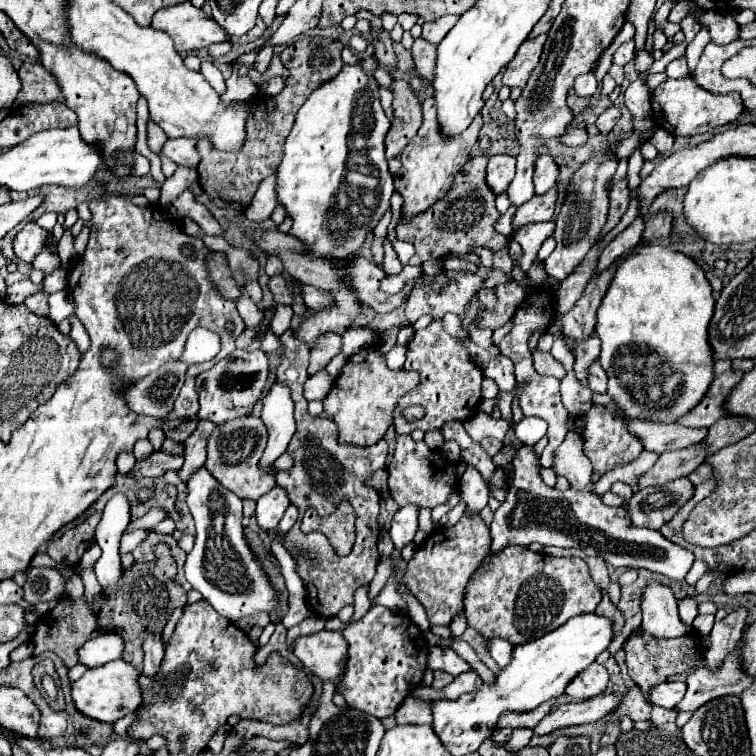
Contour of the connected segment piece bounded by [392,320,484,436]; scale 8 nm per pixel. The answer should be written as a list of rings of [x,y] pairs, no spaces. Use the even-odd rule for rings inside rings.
[[[432,320],[432,324],[424,330],[418,330],[412,338],[416,350],[412,354],[406,354],[406,362],[404,362],[404,370],[414,370],[420,374],[420,382],[414,390],[410,390],[408,394],[404,394],[394,408],[394,430],[396,436],[400,434],[412,434],[412,430],[438,430],[442,428],[446,422],[452,420],[468,420],[478,412],[478,404],[480,404],[480,384],[482,384],[482,370],[474,364],[474,360],[470,360],[468,350],[458,342],[456,336],[450,336],[448,332],[444,332],[442,328],[442,320]],[[408,404],[420,404],[426,408],[426,416],[418,422],[404,422],[402,418],[402,410]]]

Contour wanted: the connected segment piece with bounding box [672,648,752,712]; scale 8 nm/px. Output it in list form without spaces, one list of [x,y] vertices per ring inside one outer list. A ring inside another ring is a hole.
[[[736,648],[726,658],[726,662],[720,666],[720,670],[716,670],[716,672],[706,670],[706,666],[692,670],[686,676],[686,694],[684,694],[682,702],[678,702],[678,706],[674,706],[672,710],[694,712],[702,704],[706,704],[718,696],[728,696],[728,694],[740,696],[742,690],[746,690],[752,684],[752,676],[748,676],[742,670],[738,654],[740,654],[740,650]]]

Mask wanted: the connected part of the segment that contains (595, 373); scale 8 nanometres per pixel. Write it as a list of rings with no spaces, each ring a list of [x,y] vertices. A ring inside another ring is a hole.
[[[594,362],[594,364],[590,366],[588,382],[590,382],[588,386],[590,386],[592,392],[598,392],[598,394],[604,394],[604,392],[606,392],[606,382],[608,382],[608,378],[606,378],[606,372],[602,370],[602,366],[600,366],[598,362]]]

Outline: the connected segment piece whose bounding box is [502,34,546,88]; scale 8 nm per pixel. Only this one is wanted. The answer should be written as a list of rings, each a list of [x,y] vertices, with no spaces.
[[[540,34],[538,38],[526,40],[518,48],[518,54],[504,70],[504,76],[502,76],[504,86],[508,86],[508,88],[524,88],[526,86],[528,76],[532,74],[532,70],[536,68],[538,60],[540,60],[544,42],[546,42],[546,34]]]

